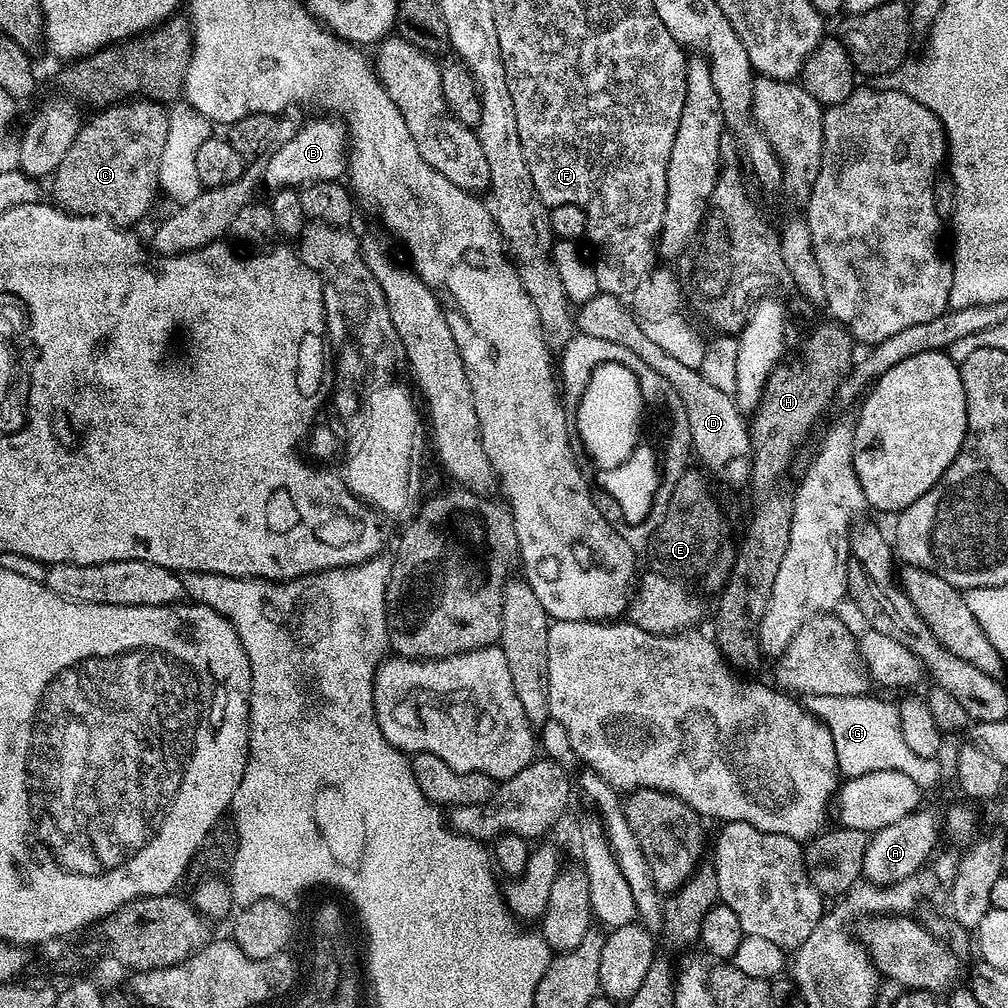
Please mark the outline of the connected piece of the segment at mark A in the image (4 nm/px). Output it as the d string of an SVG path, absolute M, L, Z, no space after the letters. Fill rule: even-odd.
M921 806L904 818L893 822L884 829L871 833L866 846L863 879L869 884L890 888L903 880L913 879L924 863L933 859L940 840L941 817L936 817L927 806ZM933 851L933 852L932 852Z

